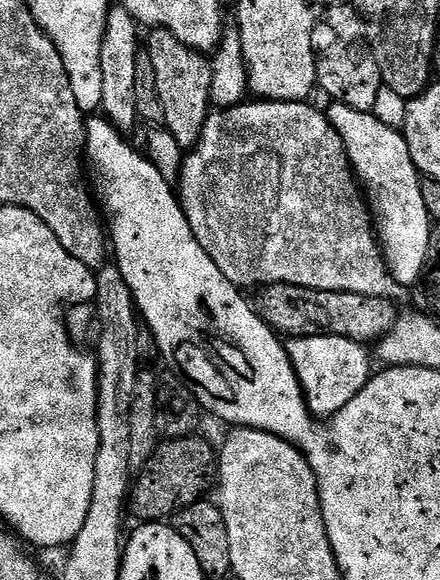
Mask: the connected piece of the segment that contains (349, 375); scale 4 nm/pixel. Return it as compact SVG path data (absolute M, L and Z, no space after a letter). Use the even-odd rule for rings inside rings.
M333 335L298 337L288 339L286 346L298 381L304 390L304 400L308 402L308 410L316 417L337 415L368 384L374 371L369 348L346 337Z

